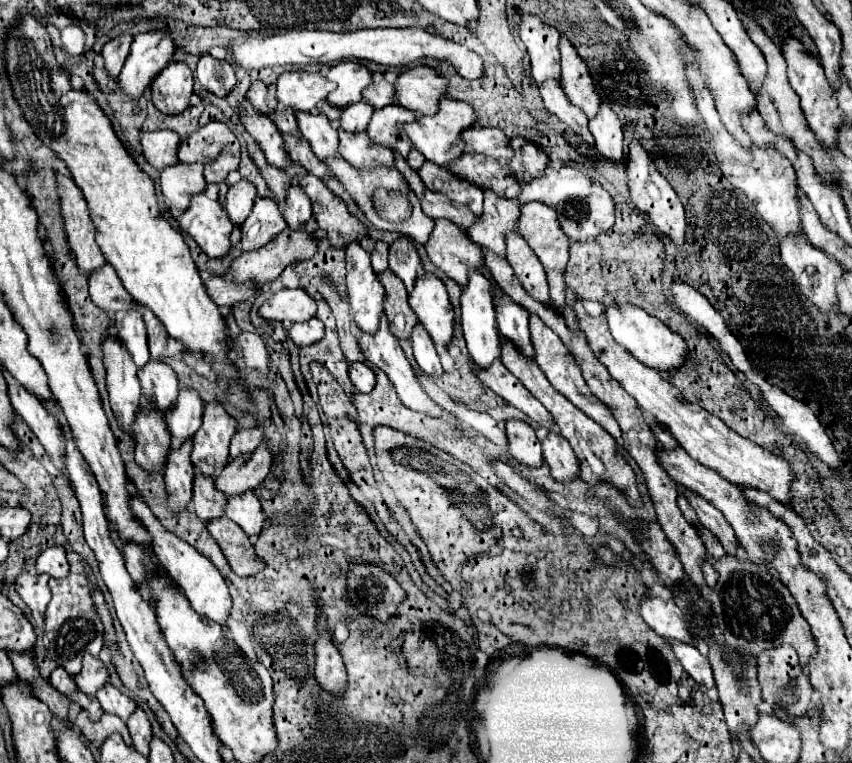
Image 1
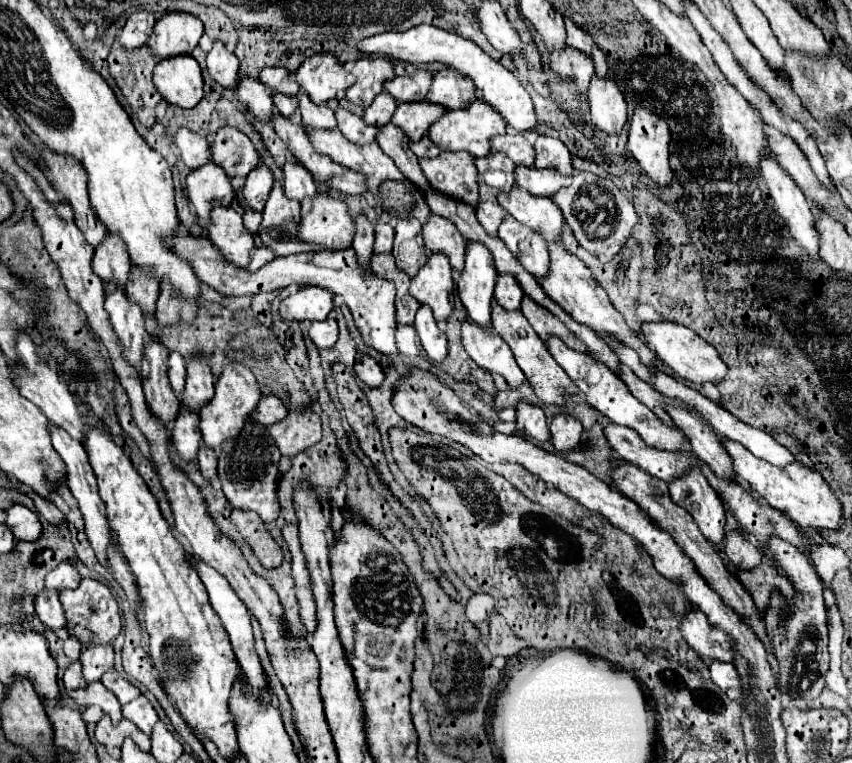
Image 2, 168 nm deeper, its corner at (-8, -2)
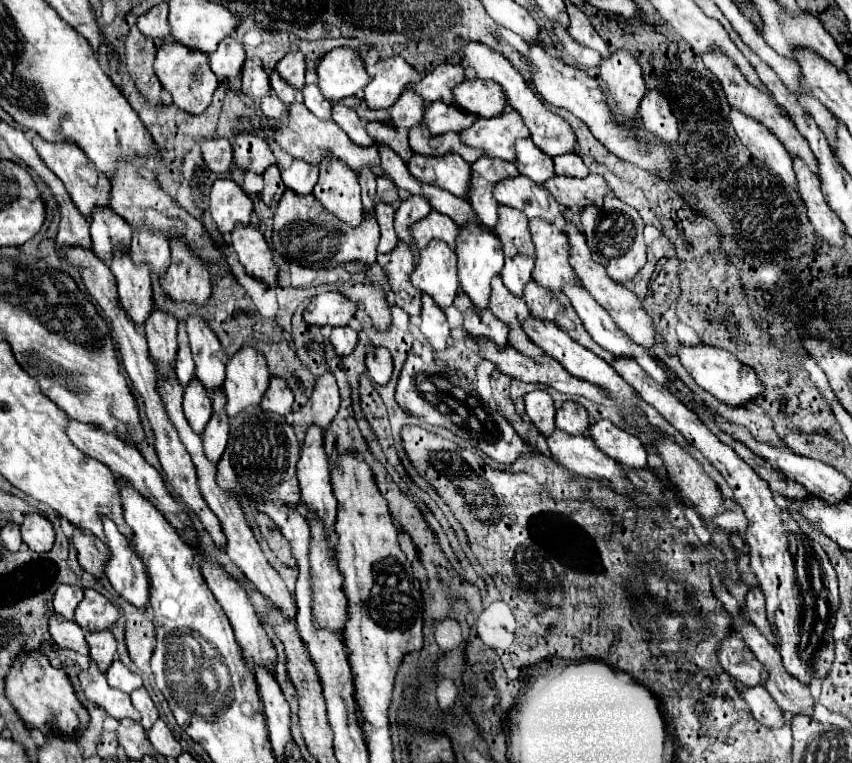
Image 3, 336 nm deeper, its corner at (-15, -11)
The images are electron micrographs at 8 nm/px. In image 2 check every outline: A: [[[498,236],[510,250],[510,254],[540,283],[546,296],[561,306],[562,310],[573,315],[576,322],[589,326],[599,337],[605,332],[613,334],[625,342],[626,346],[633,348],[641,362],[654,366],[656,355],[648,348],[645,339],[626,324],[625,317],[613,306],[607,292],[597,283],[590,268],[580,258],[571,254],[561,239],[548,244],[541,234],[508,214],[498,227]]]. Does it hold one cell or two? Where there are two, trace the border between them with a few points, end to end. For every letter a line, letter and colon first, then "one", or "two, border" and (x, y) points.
A: two, border (549, 244), (547, 249), (549, 254), (548, 266), (542, 275), (534, 277)

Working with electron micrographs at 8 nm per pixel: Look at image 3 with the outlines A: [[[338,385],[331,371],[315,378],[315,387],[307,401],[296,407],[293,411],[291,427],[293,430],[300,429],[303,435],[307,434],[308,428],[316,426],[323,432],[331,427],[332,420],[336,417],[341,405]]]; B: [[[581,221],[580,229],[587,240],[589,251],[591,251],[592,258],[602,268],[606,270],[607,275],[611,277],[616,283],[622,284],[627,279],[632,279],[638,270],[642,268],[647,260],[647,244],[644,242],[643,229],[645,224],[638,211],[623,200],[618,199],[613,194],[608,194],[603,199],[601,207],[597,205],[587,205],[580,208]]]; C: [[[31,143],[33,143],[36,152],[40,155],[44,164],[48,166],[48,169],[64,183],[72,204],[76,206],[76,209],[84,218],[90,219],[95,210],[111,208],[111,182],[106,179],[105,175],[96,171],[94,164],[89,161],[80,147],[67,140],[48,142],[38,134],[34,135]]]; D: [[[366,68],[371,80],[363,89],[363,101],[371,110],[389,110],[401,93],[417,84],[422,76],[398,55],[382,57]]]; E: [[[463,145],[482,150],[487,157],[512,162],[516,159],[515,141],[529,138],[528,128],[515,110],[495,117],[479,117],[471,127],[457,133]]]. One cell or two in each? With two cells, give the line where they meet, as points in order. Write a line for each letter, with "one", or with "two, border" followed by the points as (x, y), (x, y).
A: one
B: one
C: one
D: one
E: one

